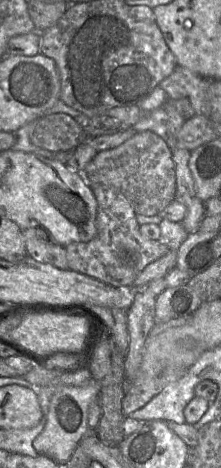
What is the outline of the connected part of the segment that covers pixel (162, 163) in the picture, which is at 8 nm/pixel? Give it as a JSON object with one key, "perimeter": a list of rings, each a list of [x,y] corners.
{"perimeter":[[[152,131],[137,132],[118,147],[98,152],[86,166],[83,176],[89,185],[101,184],[117,189],[139,215],[158,215],[176,198],[176,171],[171,150],[166,141]]]}

